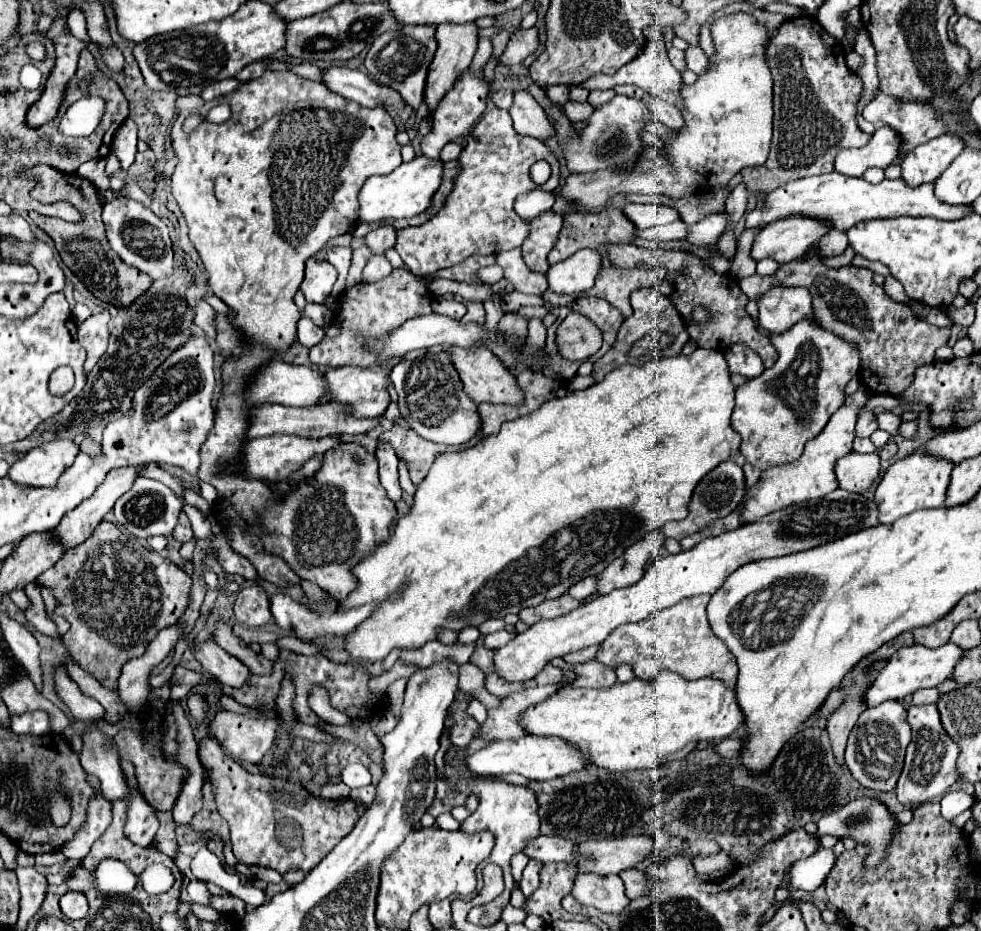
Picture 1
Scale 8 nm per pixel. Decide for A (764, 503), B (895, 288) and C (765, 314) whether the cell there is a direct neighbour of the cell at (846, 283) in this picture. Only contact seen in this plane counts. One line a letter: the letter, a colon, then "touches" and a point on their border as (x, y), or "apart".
A: touches (866, 388)
B: touches (892, 297)
C: touches (793, 286)

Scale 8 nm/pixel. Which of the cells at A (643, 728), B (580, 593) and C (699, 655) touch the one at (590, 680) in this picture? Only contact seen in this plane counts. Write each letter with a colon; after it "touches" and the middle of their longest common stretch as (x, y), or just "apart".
A: touches (593, 687)
B: apart
C: touches (604, 663)

